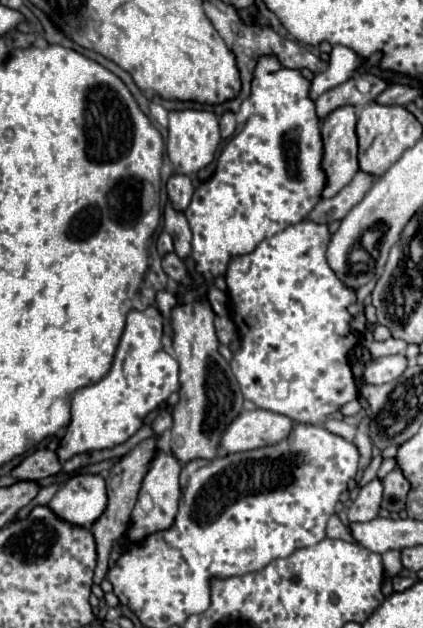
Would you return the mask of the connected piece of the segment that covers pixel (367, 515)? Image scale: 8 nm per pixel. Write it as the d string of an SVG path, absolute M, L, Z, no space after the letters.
M374 479L360 489L358 499L350 505L348 509L350 523L364 523L376 519L380 511L380 501L382 501L382 483Z

